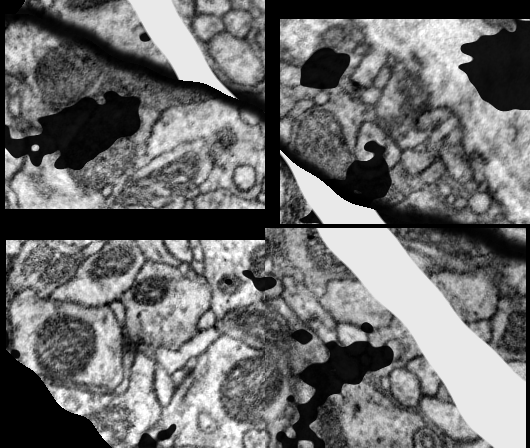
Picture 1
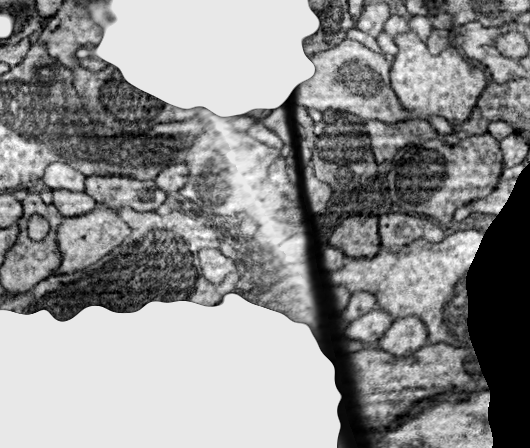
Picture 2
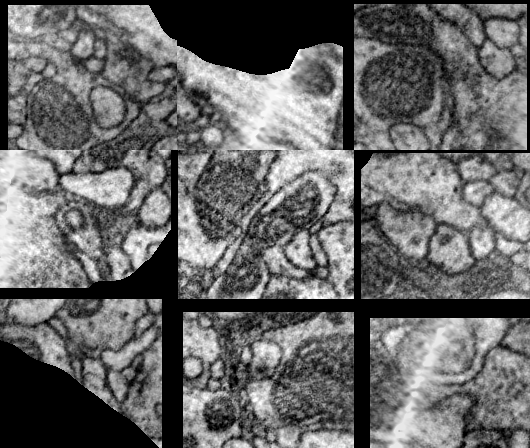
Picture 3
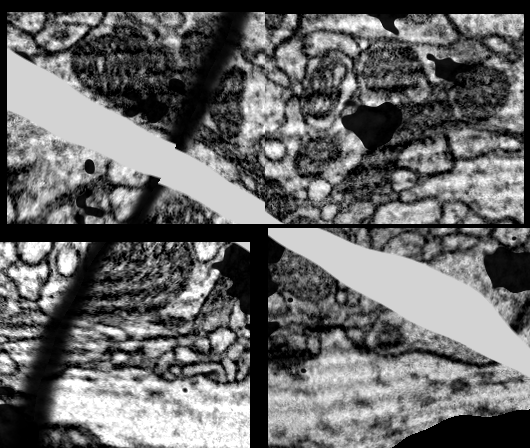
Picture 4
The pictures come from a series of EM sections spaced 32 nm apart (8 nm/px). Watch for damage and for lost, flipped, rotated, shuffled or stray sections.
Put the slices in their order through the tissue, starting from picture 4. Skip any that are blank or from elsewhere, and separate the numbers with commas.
4, 2, 1, 3

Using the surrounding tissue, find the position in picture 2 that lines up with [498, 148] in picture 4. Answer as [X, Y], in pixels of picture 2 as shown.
[422, 237]

